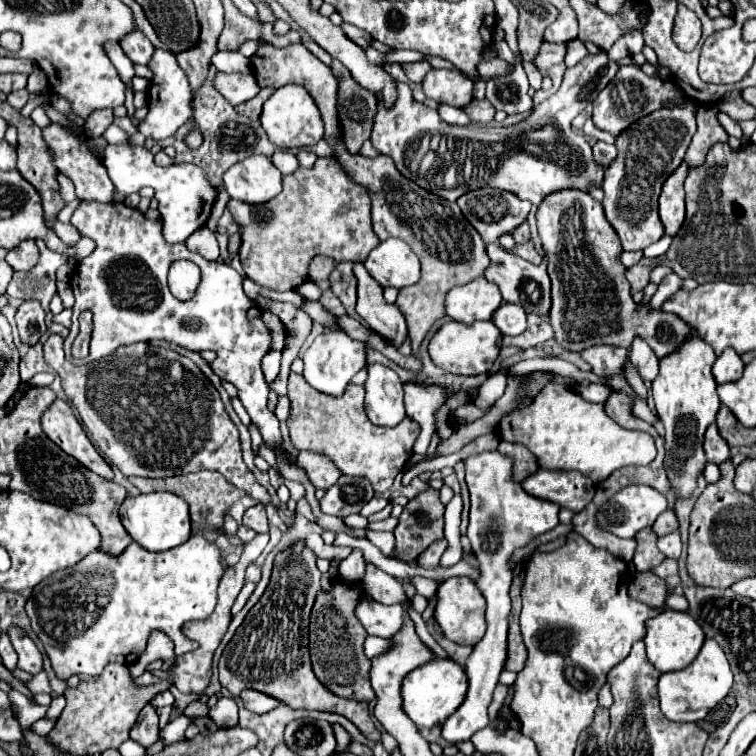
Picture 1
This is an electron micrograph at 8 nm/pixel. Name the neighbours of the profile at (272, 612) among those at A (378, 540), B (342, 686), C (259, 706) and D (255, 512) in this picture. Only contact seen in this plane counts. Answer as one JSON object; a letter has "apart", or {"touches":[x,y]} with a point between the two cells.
{"A":"apart","B":{"touches":[312,665]},"C":{"touches":[262,692]},"D":"apart"}

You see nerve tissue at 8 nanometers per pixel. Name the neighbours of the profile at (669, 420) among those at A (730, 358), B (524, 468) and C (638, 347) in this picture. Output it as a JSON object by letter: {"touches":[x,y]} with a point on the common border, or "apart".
{"A":{"touches":[712,371]},"B":"apart","C":{"touches":[658,371]}}

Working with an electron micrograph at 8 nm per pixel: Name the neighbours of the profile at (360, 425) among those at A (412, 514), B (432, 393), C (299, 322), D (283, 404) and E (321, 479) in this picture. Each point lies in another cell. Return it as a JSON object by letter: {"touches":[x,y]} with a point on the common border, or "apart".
{"A":"apart","B":{"touches":[418,433]},"C":{"touches":[287,382]},"D":{"touches":[289,408]},"E":{"touches":[326,456]}}

